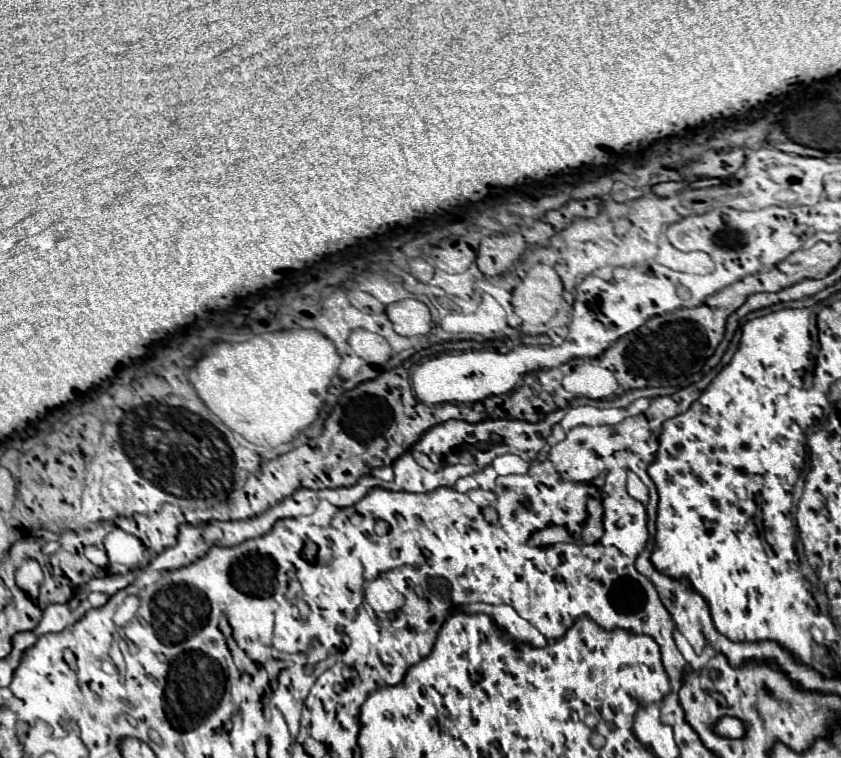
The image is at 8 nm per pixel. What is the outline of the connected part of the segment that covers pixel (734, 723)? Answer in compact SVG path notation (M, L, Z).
M722 717L718 721L718 725L714 727L714 733L718 733L720 737L726 737L726 739L742 739L746 735L746 727L736 717Z

